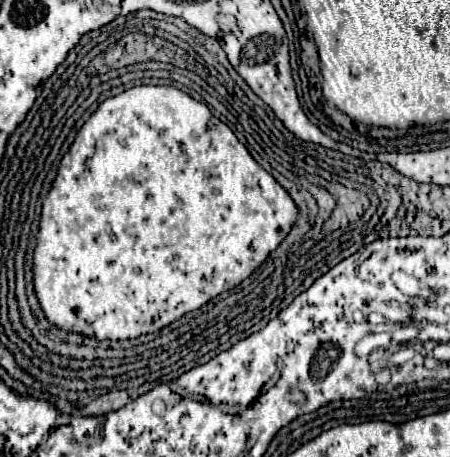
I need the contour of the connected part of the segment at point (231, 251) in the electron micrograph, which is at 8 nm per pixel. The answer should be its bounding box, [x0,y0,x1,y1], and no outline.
[33,86,297,340]

